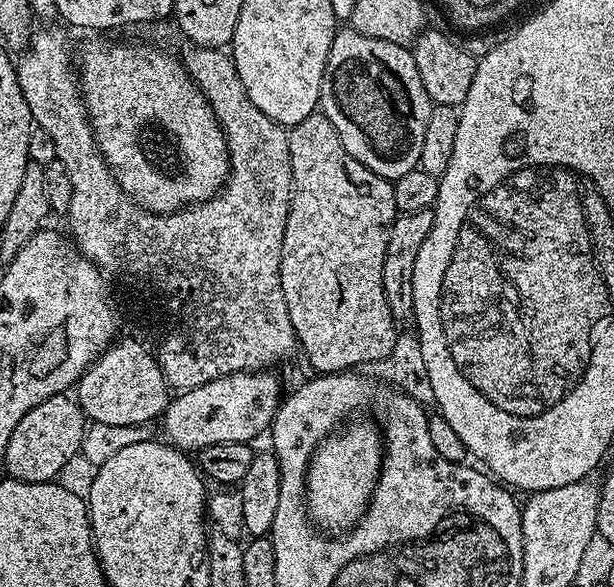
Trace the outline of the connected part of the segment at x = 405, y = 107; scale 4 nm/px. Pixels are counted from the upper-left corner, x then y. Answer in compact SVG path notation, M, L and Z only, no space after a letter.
M352 29L338 30L333 36L319 109L335 125L339 141L355 161L390 181L412 171L420 164L427 117L434 105L419 81L419 69L415 69L415 57L408 46L363 37Z

